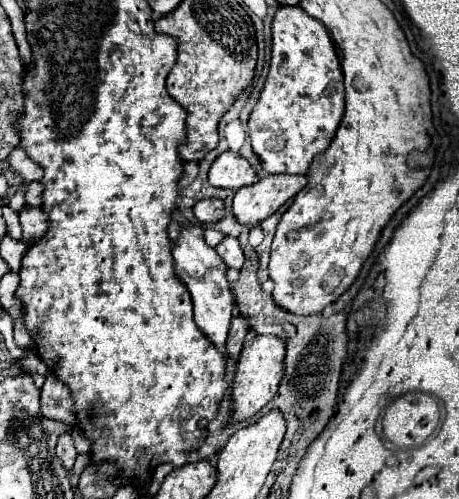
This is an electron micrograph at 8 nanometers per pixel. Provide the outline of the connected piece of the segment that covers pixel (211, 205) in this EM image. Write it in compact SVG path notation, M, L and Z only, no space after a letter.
M200 199L194 205L194 215L200 223L216 223L224 217L224 201L222 199Z

